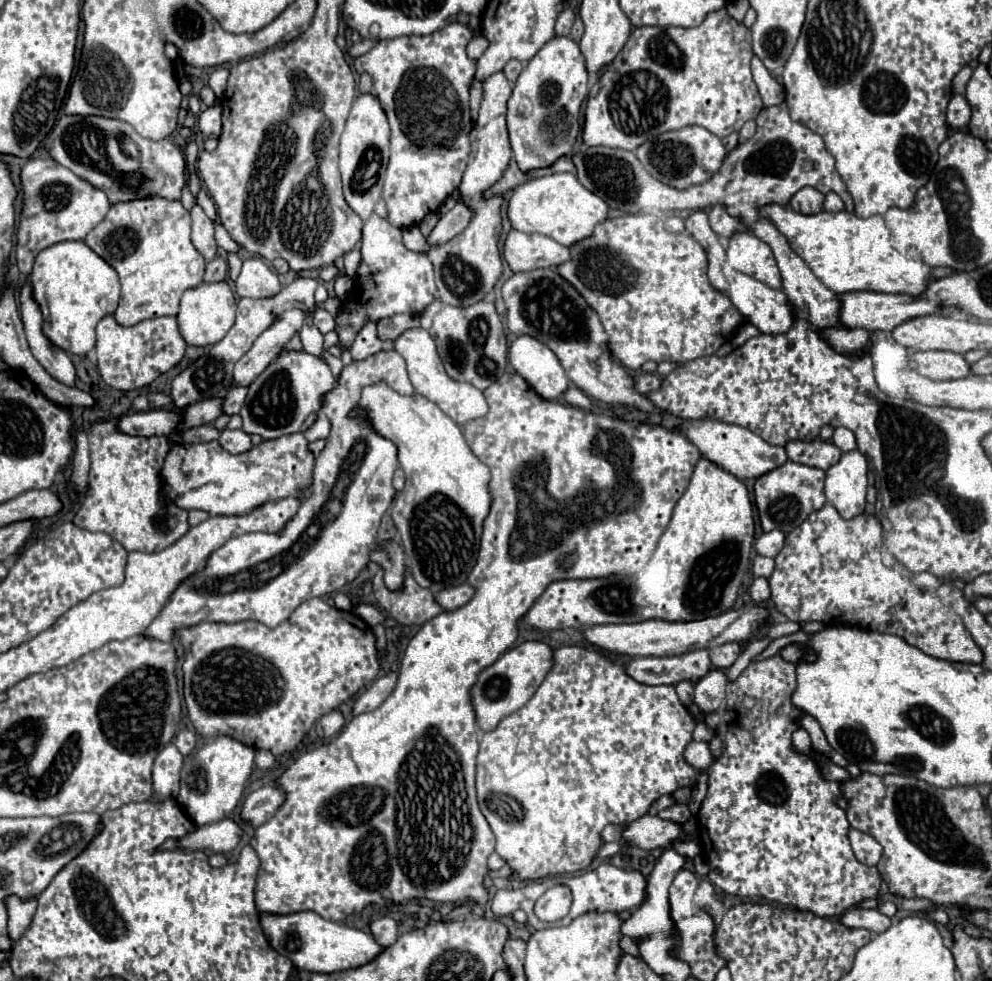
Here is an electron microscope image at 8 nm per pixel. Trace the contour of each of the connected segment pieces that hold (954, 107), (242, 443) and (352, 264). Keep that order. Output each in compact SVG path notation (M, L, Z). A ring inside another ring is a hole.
M955 94L949 102L949 108L947 108L947 124L953 128L953 130L961 130L961 128L967 128L971 120L971 106L969 102L965 100L965 96L961 94Z
M225 428L219 436L219 444L231 452L231 454L241 454L241 452L247 452L253 444L251 444L251 438L247 432L243 430L229 430Z
M353 248L353 250L345 256L345 274L351 276L351 278L357 276L359 264L361 264L361 252L359 252L359 248Z

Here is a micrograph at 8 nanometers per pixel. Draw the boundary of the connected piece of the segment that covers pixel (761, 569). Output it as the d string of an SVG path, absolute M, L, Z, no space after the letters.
M757 556L757 558L753 560L753 576L765 576L765 578L769 578L771 572L773 572L773 568L775 568L773 558Z

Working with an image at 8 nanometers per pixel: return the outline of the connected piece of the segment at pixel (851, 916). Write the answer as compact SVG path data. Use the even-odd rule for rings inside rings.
M853 906L853 908L849 908L849 912L845 912L841 916L841 924L849 926L849 928L865 928L865 930L879 934L879 932L885 932L889 928L891 920L885 914L881 914L879 910Z

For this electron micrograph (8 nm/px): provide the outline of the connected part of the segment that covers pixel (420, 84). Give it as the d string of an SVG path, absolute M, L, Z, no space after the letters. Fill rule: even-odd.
M451 22L429 36L379 40L371 52L355 58L355 70L359 74L371 74L373 88L391 124L391 158L383 184L383 198L387 202L387 220L397 228L417 226L429 212L437 212L461 182L473 128L469 116L469 84L475 76L477 62L465 54L465 46L471 38L473 30L469 30L469 26Z

